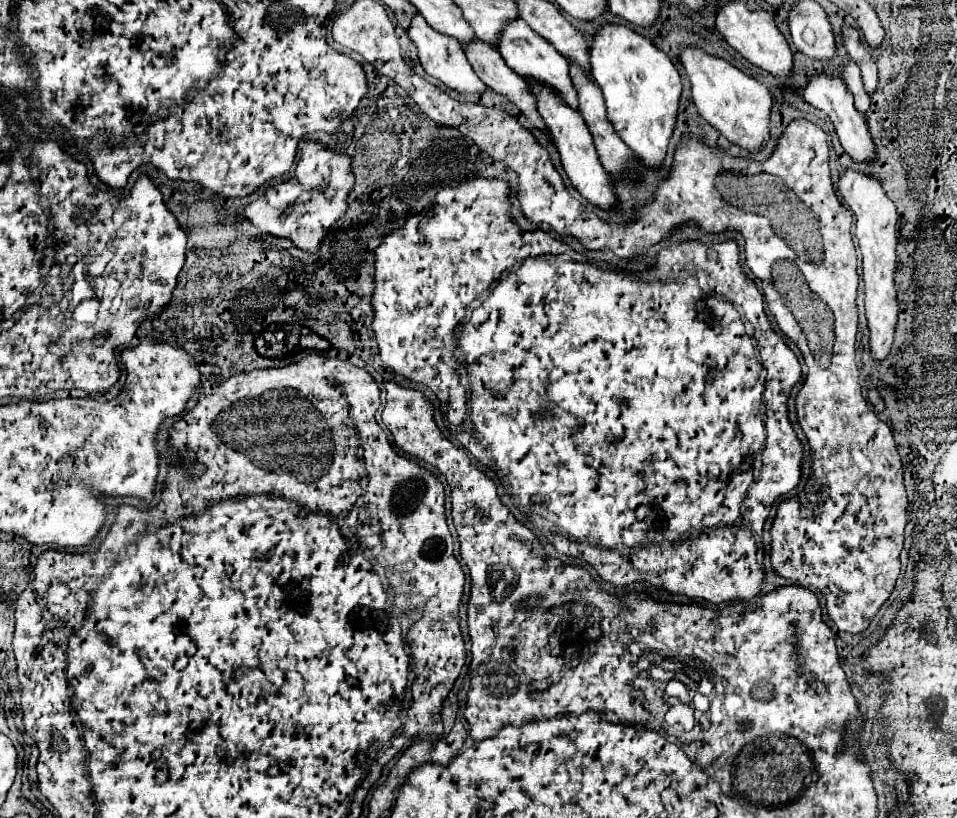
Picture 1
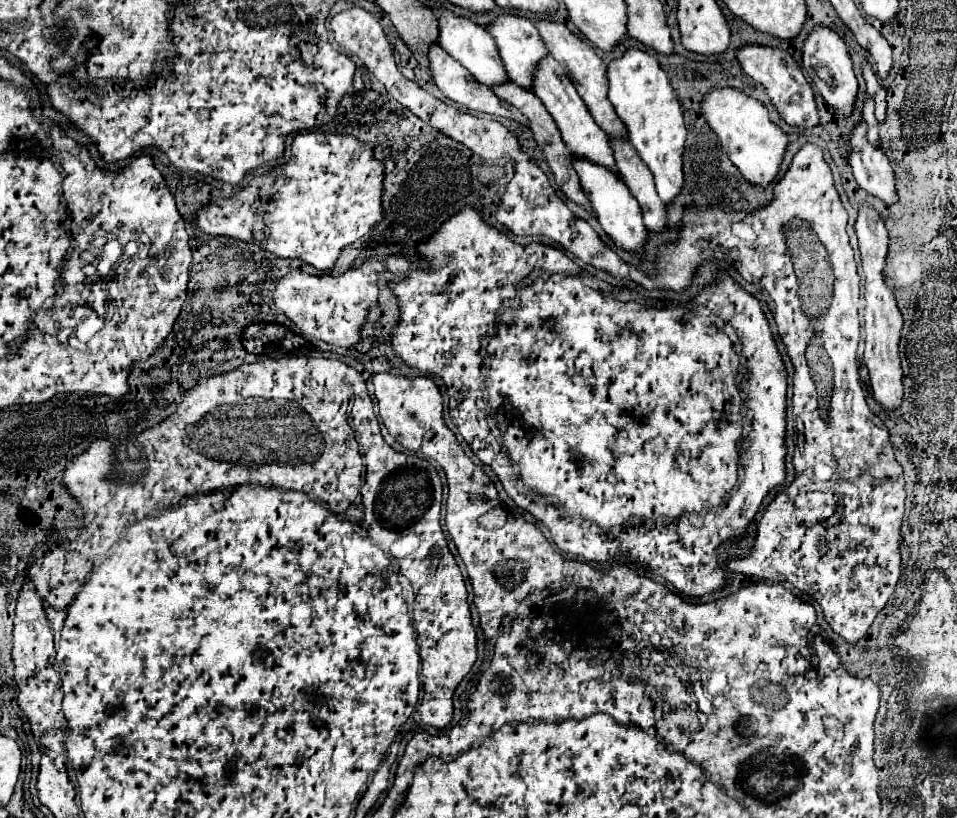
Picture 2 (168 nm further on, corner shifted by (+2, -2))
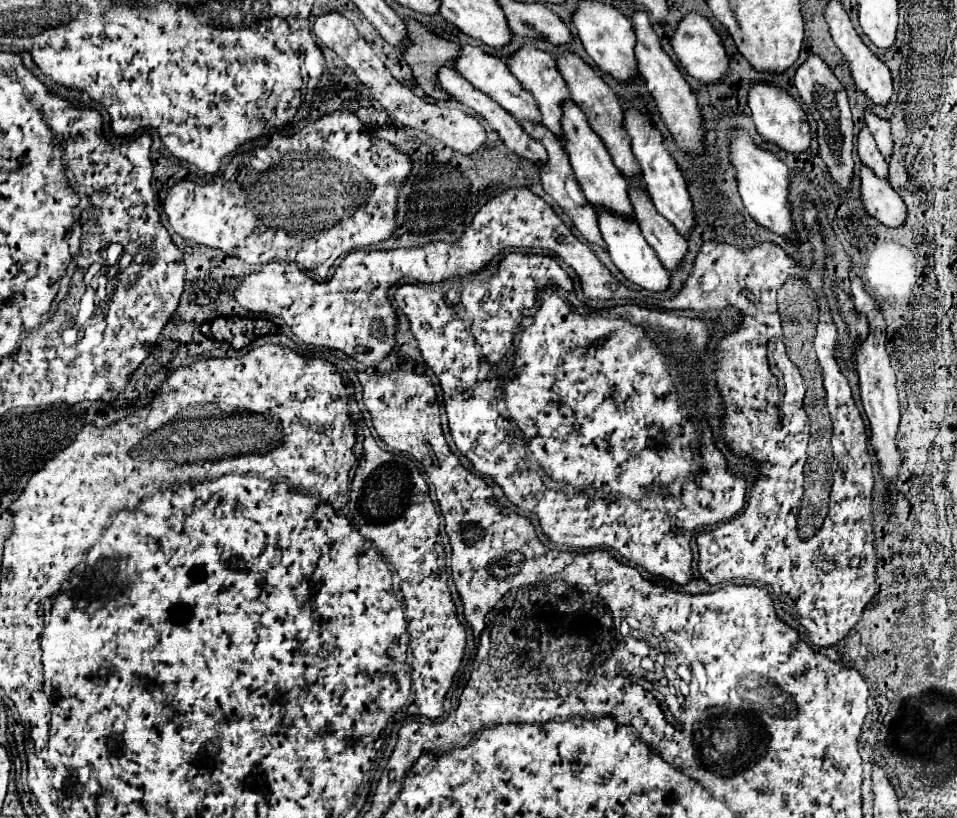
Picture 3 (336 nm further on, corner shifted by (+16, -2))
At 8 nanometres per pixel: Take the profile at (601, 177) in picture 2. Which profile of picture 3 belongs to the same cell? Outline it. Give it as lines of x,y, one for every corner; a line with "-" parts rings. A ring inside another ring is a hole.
598,212
598,224
600,224
600,232
604,236
604,242
608,244
608,254
612,258
612,262
630,282
634,282
646,290
652,290
652,292
668,290
670,274
668,274
668,270
664,270
656,252
648,246
648,242
644,240
644,236
634,220
624,220
624,216
612,216
610,212

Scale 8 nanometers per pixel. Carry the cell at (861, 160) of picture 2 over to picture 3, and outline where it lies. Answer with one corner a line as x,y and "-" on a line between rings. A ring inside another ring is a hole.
870,168
860,170
862,178
862,202
870,216
890,228
898,228
906,222
906,204
892,190
886,180
880,180

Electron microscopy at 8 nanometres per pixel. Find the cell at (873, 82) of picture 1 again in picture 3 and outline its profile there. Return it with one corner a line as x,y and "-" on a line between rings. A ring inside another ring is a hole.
866,112
866,126
868,130
872,132
876,144
878,144
878,150
884,158
890,158
892,154
892,146
894,146
894,140
892,140
892,134
890,134
890,124
888,120
882,120
878,118
874,112

